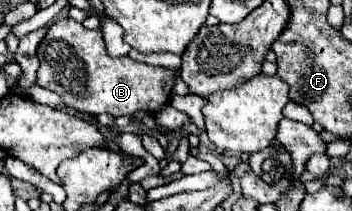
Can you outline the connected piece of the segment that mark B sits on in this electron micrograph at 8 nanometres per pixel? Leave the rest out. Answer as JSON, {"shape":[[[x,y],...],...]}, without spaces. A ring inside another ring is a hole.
{"shape":[[[71,17],[49,27],[37,49],[37,57],[41,63],[37,69],[37,85],[57,93],[67,111],[73,113],[109,113],[113,117],[133,115],[137,111],[155,113],[169,101],[177,77],[173,69],[137,63],[131,57],[111,59],[105,53],[103,35],[99,35],[99,31],[85,29]]]}

